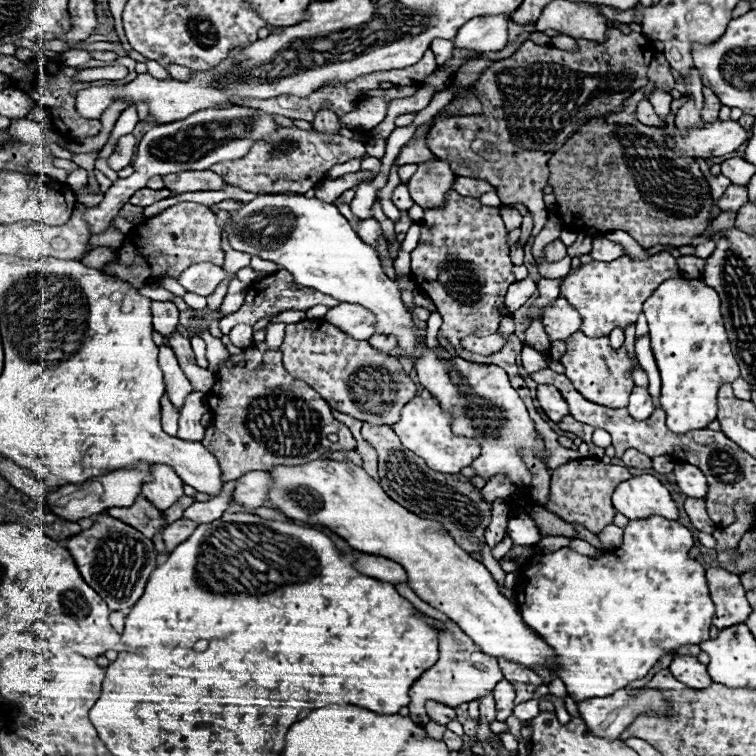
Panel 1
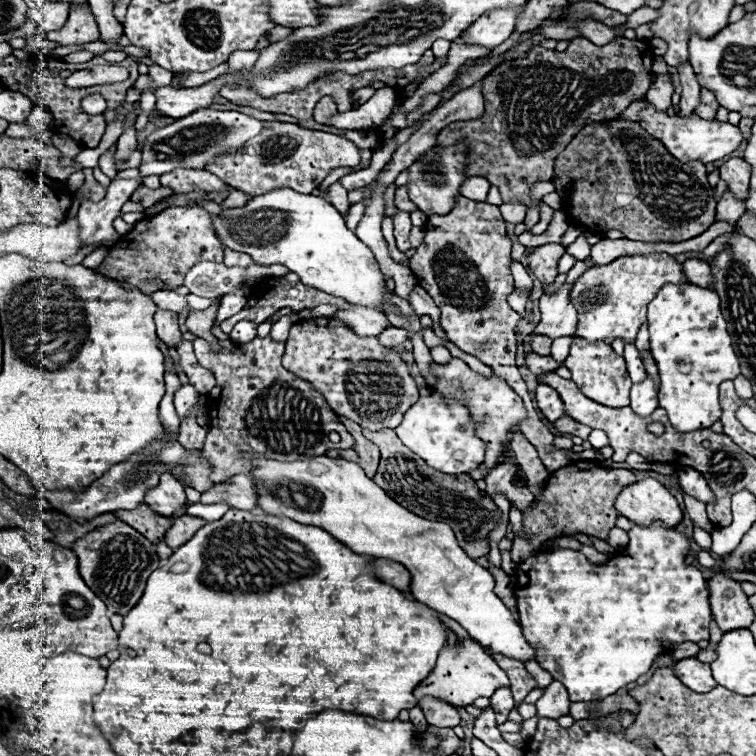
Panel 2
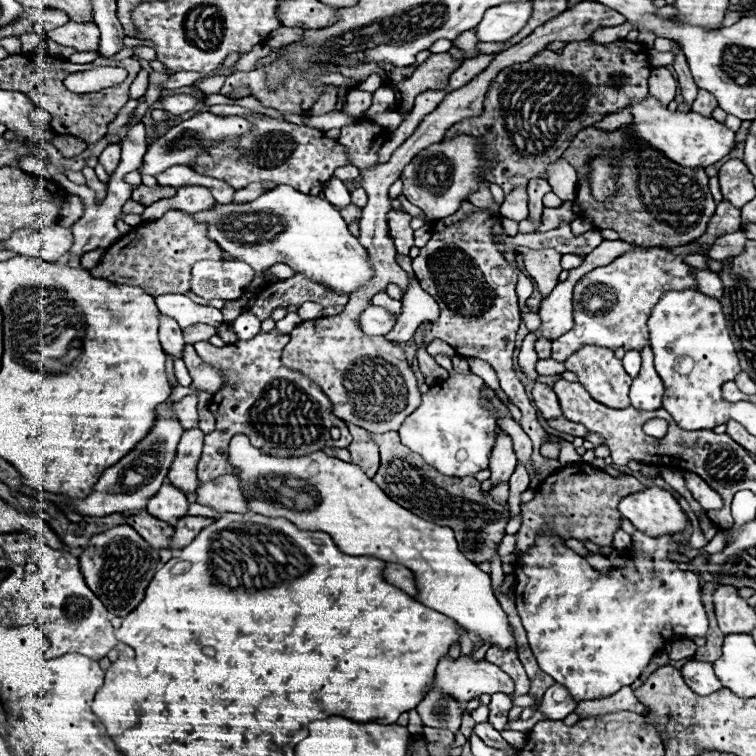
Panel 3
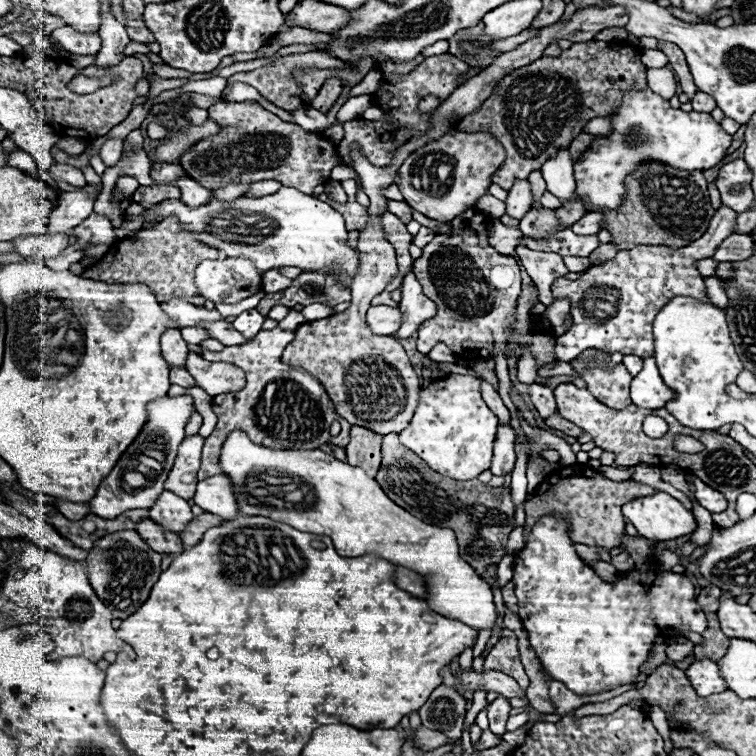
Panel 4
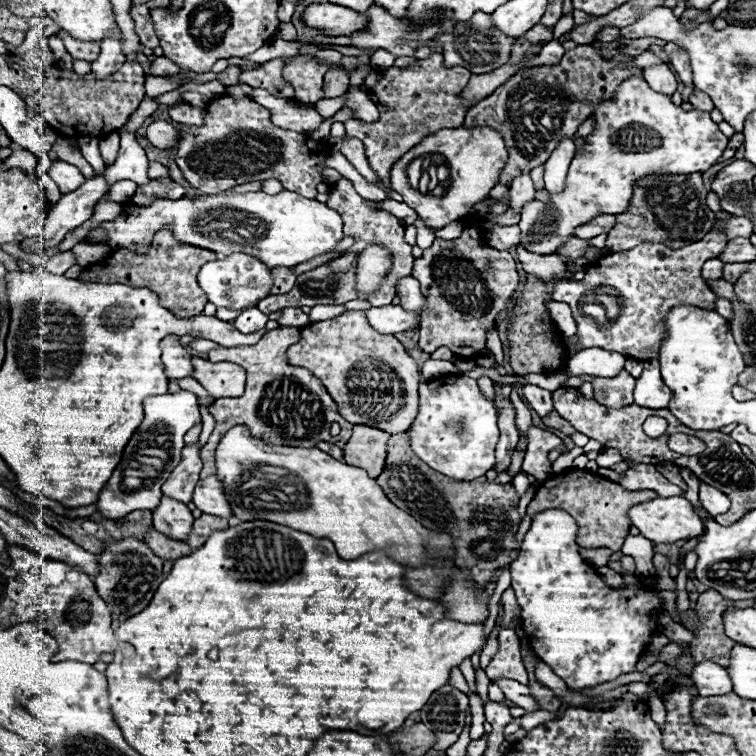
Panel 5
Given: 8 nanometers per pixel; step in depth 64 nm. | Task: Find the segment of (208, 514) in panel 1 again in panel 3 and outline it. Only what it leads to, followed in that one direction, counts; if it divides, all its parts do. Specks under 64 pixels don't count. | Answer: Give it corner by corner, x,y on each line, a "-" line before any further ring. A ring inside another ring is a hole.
190,504
188,514
190,514
190,516
206,516
206,518
214,518
214,520
220,516
214,508
210,510
210,508
204,508
204,506
200,506
200,504

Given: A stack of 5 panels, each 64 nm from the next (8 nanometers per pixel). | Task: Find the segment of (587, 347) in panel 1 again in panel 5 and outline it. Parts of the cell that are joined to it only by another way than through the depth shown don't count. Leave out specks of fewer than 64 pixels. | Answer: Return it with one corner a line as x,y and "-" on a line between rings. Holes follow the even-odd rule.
622,370
620,374
612,378
602,378
602,376
592,376
590,378
592,388
594,388
594,398
608,406
608,408
622,408
632,404
632,390
634,390
634,378

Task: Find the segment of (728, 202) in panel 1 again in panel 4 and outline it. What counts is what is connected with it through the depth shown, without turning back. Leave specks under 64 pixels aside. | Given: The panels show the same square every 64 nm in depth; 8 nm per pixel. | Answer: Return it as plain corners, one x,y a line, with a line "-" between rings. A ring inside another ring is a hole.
720,206
710,220
708,230
702,238
694,240
684,248
672,250
668,246
634,246
632,250
620,250
612,260
590,266
578,280
558,278
552,286
554,296
568,296
572,304
572,326
566,334
556,338
554,354
562,362
570,362
586,348
598,348
604,352
622,352
634,354
640,358
654,354
654,336
652,336
652,320
672,296
692,296
698,300
706,300
704,282
694,262
700,258
714,256
716,248
724,238
728,238
736,228
736,212
732,208
-
610,302
614,304
614,312
604,318
594,316
594,304

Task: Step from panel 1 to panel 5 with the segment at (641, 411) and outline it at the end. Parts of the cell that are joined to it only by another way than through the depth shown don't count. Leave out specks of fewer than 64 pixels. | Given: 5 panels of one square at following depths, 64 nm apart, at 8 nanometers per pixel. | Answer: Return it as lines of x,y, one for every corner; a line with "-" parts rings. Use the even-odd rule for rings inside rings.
658,360
644,362
644,370
640,378
636,378
636,386
634,386
634,404
660,410
660,408
666,408
666,404
670,402
670,396
672,392
662,382

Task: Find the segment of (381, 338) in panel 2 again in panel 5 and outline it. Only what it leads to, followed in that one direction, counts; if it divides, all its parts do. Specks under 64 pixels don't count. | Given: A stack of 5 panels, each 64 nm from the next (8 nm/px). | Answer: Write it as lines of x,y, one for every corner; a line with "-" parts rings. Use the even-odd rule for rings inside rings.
406,276
402,280
398,280
398,288
396,288
396,294
400,296
400,306
406,308
408,312
414,312
414,314
422,314
424,312
424,306
426,306
426,298
422,296
420,292
420,284
418,280
414,280
412,276

